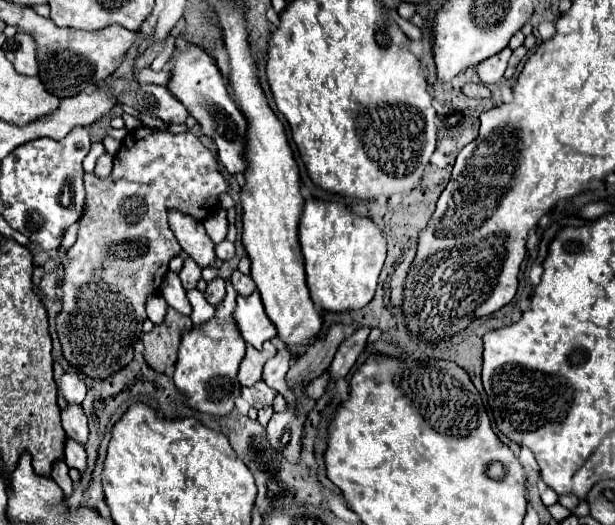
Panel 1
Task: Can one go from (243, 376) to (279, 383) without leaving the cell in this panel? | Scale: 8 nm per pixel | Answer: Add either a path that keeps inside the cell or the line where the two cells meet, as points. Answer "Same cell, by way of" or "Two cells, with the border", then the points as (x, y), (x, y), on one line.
Two cells, with the border (261, 380), (263, 375), (263, 368), (266, 364), (266, 361), (268, 361), (268, 359), (271, 359), (277, 353), (277, 349)

